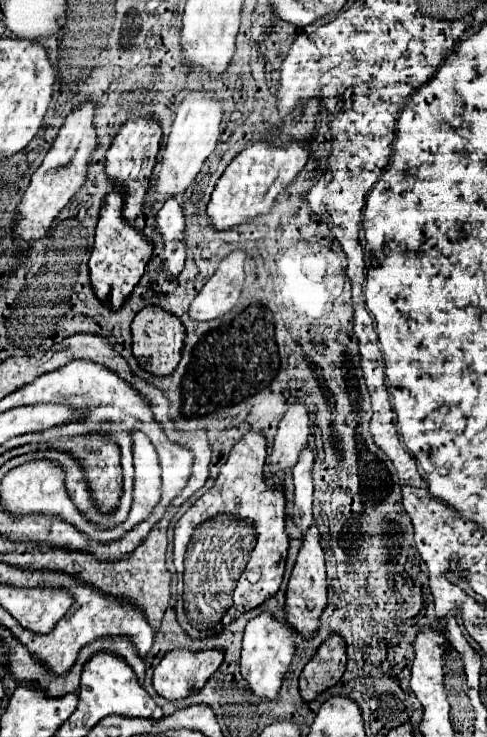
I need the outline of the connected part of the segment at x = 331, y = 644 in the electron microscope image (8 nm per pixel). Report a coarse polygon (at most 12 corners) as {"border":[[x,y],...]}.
{"border":[[330,635],[300,675],[306,703],[346,669],[346,643]]}

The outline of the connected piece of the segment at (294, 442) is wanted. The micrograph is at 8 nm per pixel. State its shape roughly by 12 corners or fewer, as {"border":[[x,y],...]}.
{"border":[[296,401],[280,421],[266,473],[294,467],[306,447],[306,407]]}

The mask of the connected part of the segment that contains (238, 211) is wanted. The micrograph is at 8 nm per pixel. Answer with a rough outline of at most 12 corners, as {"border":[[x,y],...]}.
{"border":[[292,141],[248,143],[206,209],[230,231],[272,209],[304,169]]}

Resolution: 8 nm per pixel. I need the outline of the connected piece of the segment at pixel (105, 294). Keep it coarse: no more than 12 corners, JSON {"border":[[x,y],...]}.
{"border":[[122,191],[100,211],[92,291],[118,311],[152,243],[122,219]]}

